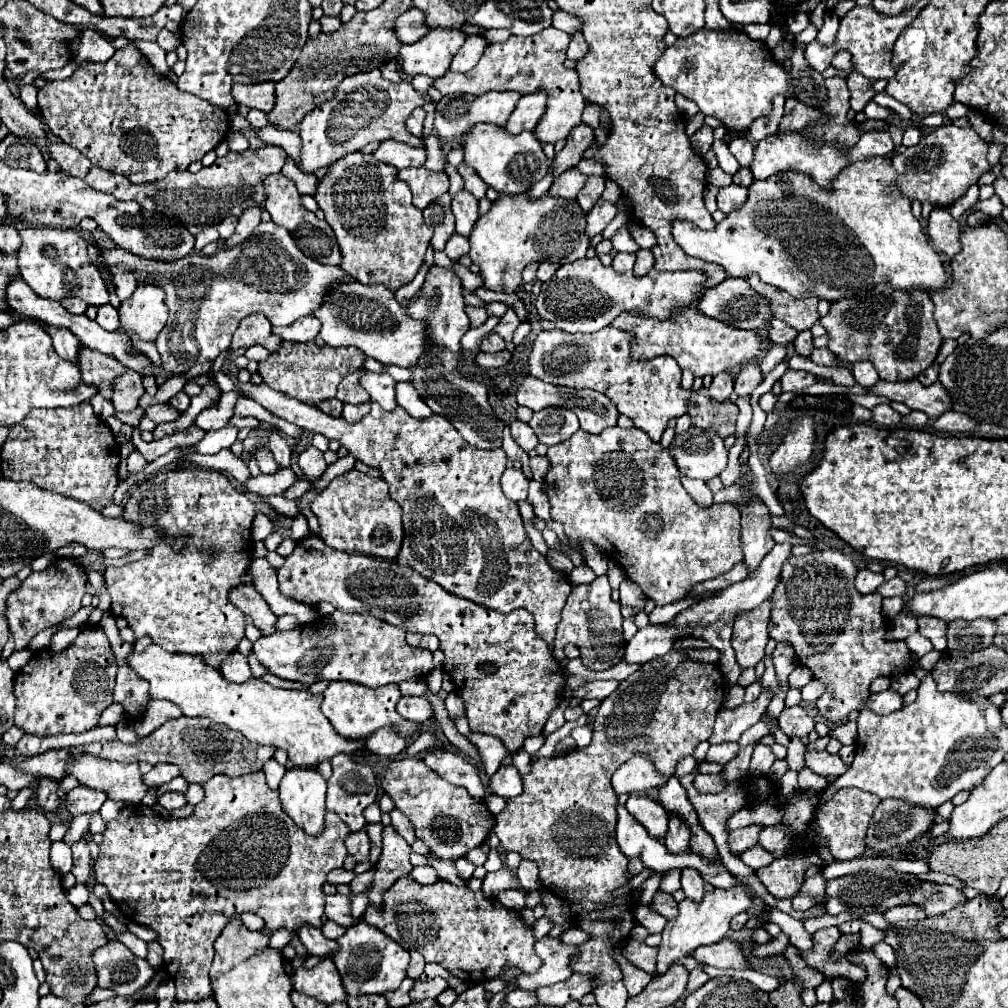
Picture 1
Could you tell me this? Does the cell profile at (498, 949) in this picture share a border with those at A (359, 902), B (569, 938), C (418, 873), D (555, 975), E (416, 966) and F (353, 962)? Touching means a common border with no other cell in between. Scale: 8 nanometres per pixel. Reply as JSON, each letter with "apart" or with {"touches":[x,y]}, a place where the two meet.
{"A":{"touches":[363,912]},"B":"apart","C":{"touches":[422,883]},"D":{"touches":[538,958]},"E":{"touches":[420,953]},"F":{"touches":[385,935]}}

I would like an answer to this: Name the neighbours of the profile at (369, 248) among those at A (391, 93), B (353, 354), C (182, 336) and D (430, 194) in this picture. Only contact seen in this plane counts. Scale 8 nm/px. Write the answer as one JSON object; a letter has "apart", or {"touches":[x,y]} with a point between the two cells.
{"A":{"touches":[343,156]},"B":"apart","C":{"touches":[345,271]},"D":{"touches":[410,190]}}

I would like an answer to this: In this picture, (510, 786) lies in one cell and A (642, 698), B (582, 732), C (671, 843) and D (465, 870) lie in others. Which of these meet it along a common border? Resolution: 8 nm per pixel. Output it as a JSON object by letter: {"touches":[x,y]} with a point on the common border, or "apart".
{"A":{"touches":[521,792]},"B":"apart","C":"apart","D":"apart"}

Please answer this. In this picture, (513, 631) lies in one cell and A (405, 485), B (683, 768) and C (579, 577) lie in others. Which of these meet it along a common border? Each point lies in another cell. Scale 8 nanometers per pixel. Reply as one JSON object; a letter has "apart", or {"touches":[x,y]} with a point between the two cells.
{"A":{"touches":[474,601]},"B":"apart","C":"apart"}

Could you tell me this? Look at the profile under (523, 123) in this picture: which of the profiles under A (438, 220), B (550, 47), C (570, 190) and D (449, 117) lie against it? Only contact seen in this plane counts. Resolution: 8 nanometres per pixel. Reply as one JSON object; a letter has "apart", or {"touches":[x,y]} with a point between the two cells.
{"A":"apart","B":{"touches":[545,104]},"C":"apart","D":{"touches":[512,111]}}

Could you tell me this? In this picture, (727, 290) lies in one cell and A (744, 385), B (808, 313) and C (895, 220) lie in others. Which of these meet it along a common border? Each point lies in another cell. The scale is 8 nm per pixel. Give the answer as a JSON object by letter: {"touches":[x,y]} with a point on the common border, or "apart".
{"A":"apart","B":{"touches":[761,294]},"C":{"touches":[737,276]}}

